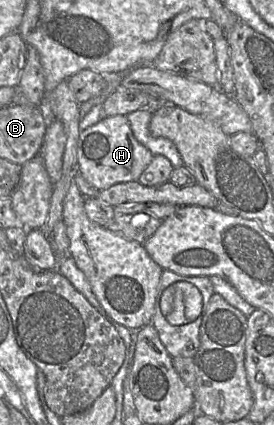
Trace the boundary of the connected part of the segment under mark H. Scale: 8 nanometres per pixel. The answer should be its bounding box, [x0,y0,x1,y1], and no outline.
[77,115,154,191]

